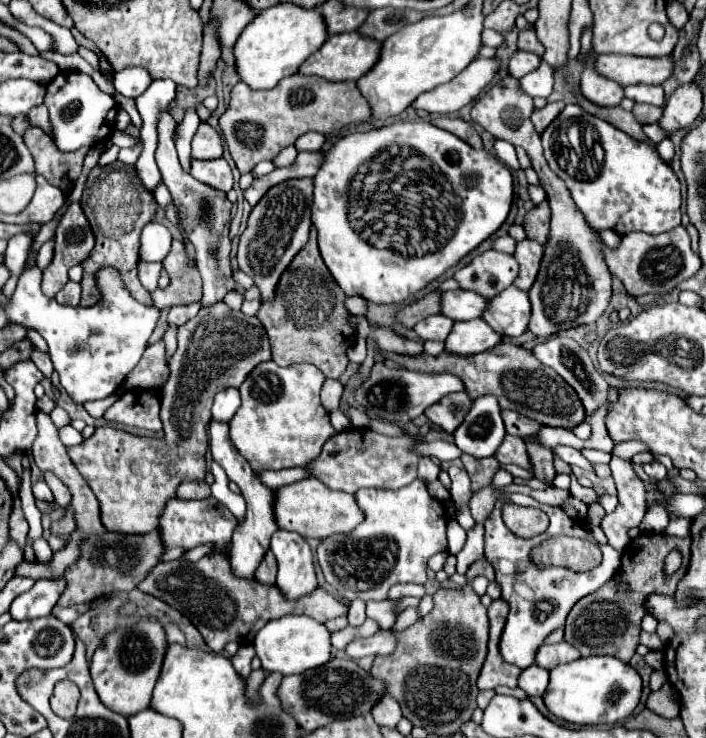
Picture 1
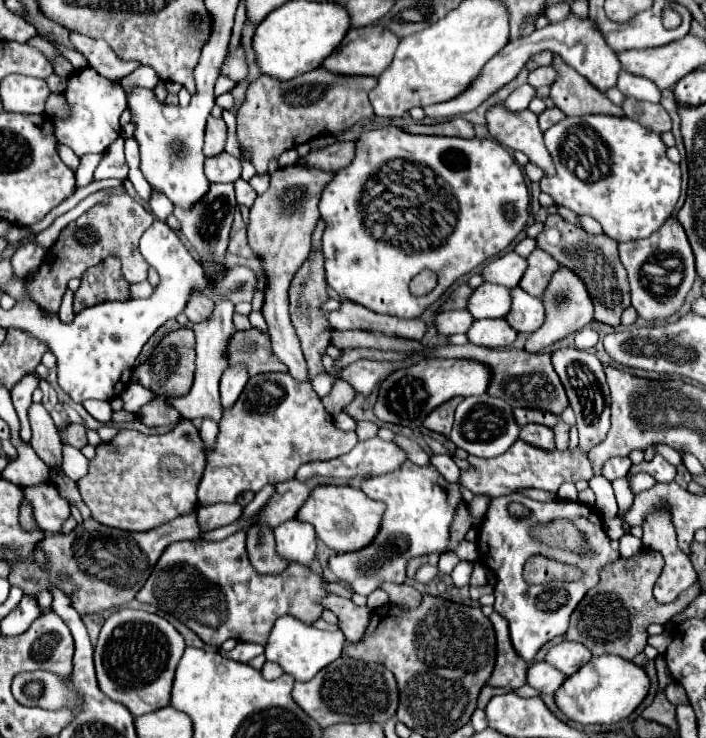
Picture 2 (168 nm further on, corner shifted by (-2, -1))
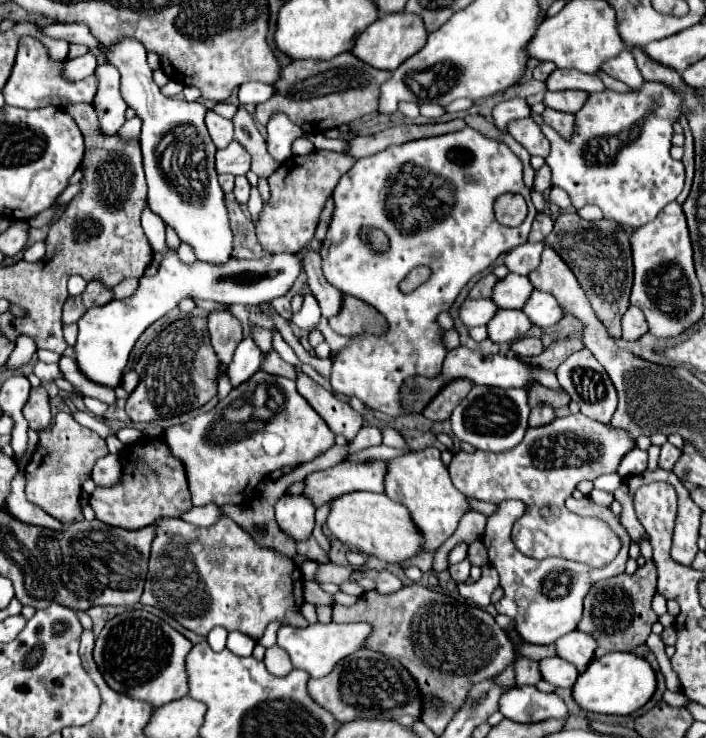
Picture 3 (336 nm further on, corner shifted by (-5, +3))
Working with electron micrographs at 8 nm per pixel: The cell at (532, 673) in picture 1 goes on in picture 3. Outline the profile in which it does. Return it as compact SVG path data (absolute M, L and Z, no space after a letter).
M558 655L550 659L542 659L540 671L542 671L542 677L556 687L572 687L578 677L576 667L572 667L572 663L560 659Z

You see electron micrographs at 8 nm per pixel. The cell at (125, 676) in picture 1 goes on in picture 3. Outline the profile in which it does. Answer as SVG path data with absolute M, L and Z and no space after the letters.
M132 609L116 615L104 625L96 639L94 661L114 691L146 701L152 707L162 707L190 691L186 675L186 655L190 649L192 643L168 623L148 611Z

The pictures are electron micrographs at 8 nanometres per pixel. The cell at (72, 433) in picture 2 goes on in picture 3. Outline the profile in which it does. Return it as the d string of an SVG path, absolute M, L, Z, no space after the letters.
M60 411L54 417L52 427L46 427L38 437L40 437L38 447L24 469L26 497L34 505L42 507L48 515L62 521L64 525L74 523L76 519L82 519L82 509L80 509L82 483L90 477L94 463L100 457L108 455L106 441L100 439L88 427L78 425L74 417L64 411Z

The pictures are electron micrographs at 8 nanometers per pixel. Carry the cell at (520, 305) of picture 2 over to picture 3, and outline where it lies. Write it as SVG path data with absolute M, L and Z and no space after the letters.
M532 291L528 303L524 305L522 311L538 327L552 327L552 325L556 325L564 317L562 307L556 301L556 297L548 295L544 291Z

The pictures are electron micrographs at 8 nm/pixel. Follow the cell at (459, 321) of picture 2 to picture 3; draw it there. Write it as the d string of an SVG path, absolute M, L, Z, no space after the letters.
M466 299L460 307L460 319L468 327L486 325L496 311L498 307L492 303L492 299Z

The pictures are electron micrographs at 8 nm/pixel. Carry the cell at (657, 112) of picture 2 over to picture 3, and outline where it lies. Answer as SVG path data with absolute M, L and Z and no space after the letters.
M600 71L600 73L596 73L600 79L602 79L602 83L606 85L606 89L614 89L614 91L618 91L618 93L624 93L624 91L630 91L624 83L620 83L620 81L616 81L616 79L612 79L610 75L606 75L604 71Z

